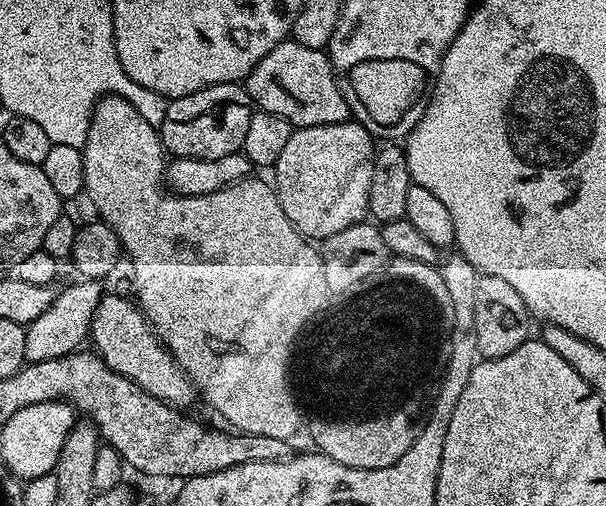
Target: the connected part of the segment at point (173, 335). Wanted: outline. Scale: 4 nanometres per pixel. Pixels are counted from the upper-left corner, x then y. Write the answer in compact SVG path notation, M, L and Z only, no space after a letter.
M105 96L96 103L96 108L92 111L92 123L88 129L86 144L84 145L82 153L84 158L83 193L85 195L89 194L89 196L92 197L92 202L96 205L97 212L100 213L97 215L117 234L120 238L120 244L127 261L128 258L132 261L132 278L136 281L135 301L138 303L141 312L146 316L146 320L151 324L153 332L156 333L160 341L164 343L164 347L176 357L176 363L188 373L188 378L195 384L199 397L201 399L205 398L205 400L232 425L229 427L231 427L233 431L241 434L257 434L258 436L278 436L279 438L292 440L295 439L296 429L298 429L299 426L304 426L305 432L312 434L313 440L316 441L315 449L319 451L319 453L330 456L330 460L338 460L338 464L346 464L350 468L358 468L359 470L390 468L390 464L394 464L394 460L402 460L402 456L406 456L409 447L412 446L413 441L420 434L423 423L427 422L429 414L432 413L432 405L438 396L440 385L446 372L446 364L450 360L450 344L452 343L452 329L454 328L454 308L450 304L449 297L445 298L445 300L441 300L437 295L432 294L432 291L428 290L426 286L421 286L420 282L393 273L393 265L390 261L384 263L383 268L375 273L374 278L371 278L371 276L368 277L368 298L364 298L364 306L360 306L360 302L356 302L356 306L352 306L352 302L350 302L348 298L345 298L345 296L342 298L332 298L332 294L328 294L328 290L326 289L324 289L324 296L318 294L318 290L316 290L316 272L320 272L322 268L320 251L309 239L305 238L303 234L298 233L294 228L294 224L290 224L286 212L282 212L282 204L278 200L275 189L273 189L269 183L267 186L266 183L259 182L256 176L249 176L245 178L243 182L235 182L232 186L222 188L218 192L210 192L206 196L190 196L189 198L185 198L183 196L177 196L172 192L166 192L165 187L162 185L166 172L166 151L161 144L159 131L148 122L148 119L138 116L136 109L134 109L125 98Z

